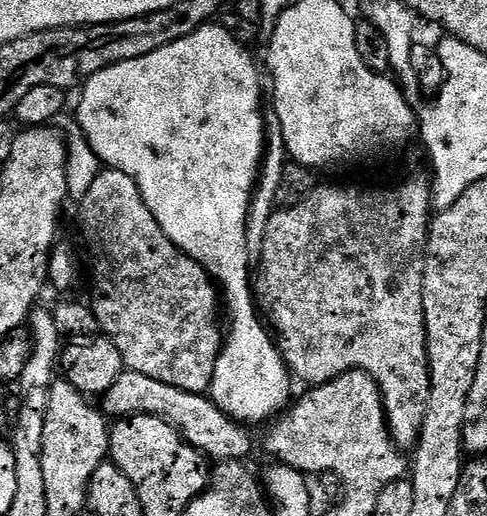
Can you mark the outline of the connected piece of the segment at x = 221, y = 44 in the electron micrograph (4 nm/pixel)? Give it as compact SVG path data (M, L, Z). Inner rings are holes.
M218 25L201 26L196 32L192 32L192 36L184 36L184 40L176 40L176 44L168 44L168 48L159 48L157 52L148 52L148 56L144 56L140 60L124 60L112 68L104 68L104 72L96 72L96 76L89 78L81 87L82 99L78 102L78 126L82 129L79 130L81 137L86 138L88 144L92 144L92 152L96 152L103 167L119 170L124 172L124 176L132 176L132 180L136 180L136 188L140 188L140 192L144 196L144 204L148 204L152 216L156 216L156 220L160 224L160 228L164 228L168 240L172 240L174 246L178 246L188 257L194 258L201 266L210 271L210 277L214 279L221 297L224 299L225 309L226 306L230 309L230 326L228 322L228 329L224 334L222 355L216 360L216 372L212 376L212 384L208 391L209 397L214 399L214 403L227 416L235 418L240 423L262 422L261 424L266 424L279 412L287 409L288 403L291 401L290 382L292 383L292 375L290 369L286 367L286 361L282 359L279 343L272 337L267 323L263 321L256 309L252 289L252 270L250 274L252 256L246 247L246 221L250 211L250 201L254 199L254 191L262 169L262 156L266 153L266 118L264 113L262 114L262 82L258 79L258 66L254 63L253 56L224 27Z

